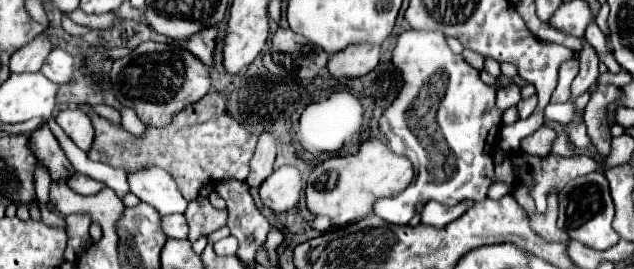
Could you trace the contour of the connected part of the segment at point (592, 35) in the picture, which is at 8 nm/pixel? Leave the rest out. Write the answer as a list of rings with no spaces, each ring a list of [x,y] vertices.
[[[590,25],[588,29],[586,29],[586,41],[596,49],[596,53],[598,53],[598,57],[600,57],[600,61],[608,67],[608,71],[610,71],[610,65],[612,63],[616,63],[616,59],[614,59],[614,55],[610,53],[610,45],[608,45],[608,39],[606,39],[606,35],[600,31],[600,27],[598,25]]]

